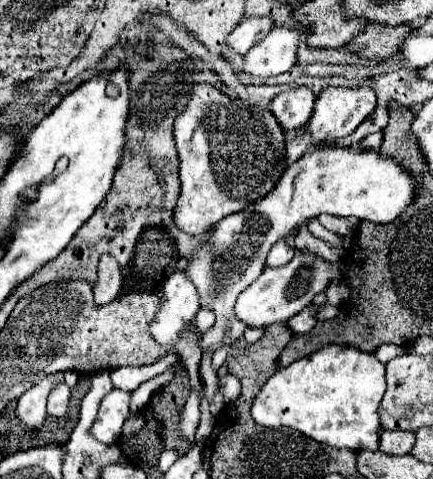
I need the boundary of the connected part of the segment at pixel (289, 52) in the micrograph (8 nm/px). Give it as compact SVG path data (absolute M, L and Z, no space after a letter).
M273 28L247 54L241 72L255 78L271 78L287 72L297 62L299 32L293 28Z

